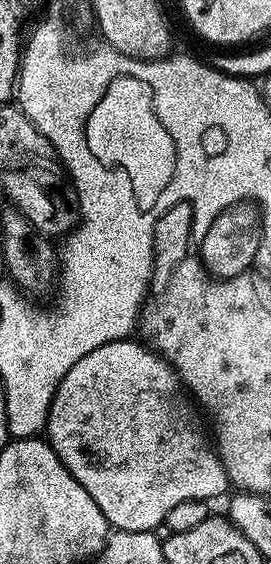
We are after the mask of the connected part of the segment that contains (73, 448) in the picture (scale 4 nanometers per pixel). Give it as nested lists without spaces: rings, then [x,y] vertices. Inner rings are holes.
[[[135,338],[118,340],[109,342],[105,346],[97,346],[97,350],[89,350],[89,354],[85,354],[85,358],[81,358],[81,362],[77,362],[77,366],[73,366],[69,374],[65,374],[65,378],[61,378],[61,386],[57,386],[57,392],[53,394],[53,402],[49,406],[45,439],[57,454],[57,458],[61,458],[65,470],[69,470],[69,474],[73,474],[79,486],[87,491],[89,498],[97,502],[100,517],[106,523],[108,520],[112,524],[110,526],[112,529],[121,532],[155,532],[158,524],[160,527],[166,521],[169,510],[173,510],[173,506],[190,500],[214,501],[214,496],[221,495],[226,488],[229,488],[229,481],[225,474],[225,466],[219,461],[218,451],[213,447],[208,433],[207,436],[203,433],[203,424],[199,421],[200,413],[189,399],[175,369],[146,343],[136,340]]]

